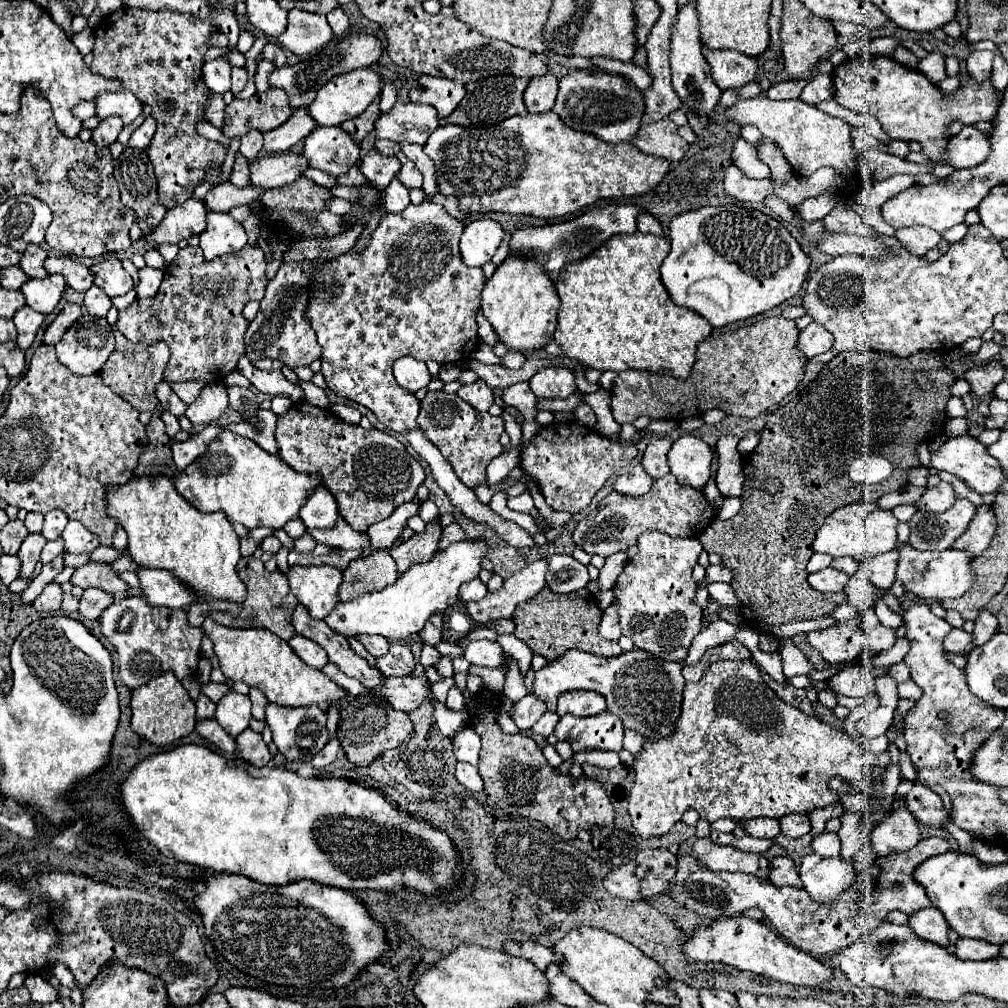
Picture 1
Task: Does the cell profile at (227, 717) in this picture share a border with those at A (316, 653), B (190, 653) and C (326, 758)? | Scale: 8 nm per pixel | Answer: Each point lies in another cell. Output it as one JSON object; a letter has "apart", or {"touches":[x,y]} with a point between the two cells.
{"A":"apart","B":"apart","C":"apart"}

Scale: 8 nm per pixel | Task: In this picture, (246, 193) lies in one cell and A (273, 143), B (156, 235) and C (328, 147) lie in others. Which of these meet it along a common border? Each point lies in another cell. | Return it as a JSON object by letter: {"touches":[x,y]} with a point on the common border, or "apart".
{"A":"apart","B":{"touches":[204,206]},"C":"apart"}

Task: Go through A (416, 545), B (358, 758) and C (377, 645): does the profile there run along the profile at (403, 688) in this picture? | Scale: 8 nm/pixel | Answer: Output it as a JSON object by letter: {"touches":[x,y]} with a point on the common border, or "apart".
{"A":"apart","B":{"touches":[391,704]},"C":"apart"}

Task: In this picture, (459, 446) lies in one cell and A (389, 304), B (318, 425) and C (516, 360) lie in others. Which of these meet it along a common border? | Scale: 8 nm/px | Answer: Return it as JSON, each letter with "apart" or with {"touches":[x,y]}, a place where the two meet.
{"A":{"touches":[440,450]},"B":"apart","C":"apart"}

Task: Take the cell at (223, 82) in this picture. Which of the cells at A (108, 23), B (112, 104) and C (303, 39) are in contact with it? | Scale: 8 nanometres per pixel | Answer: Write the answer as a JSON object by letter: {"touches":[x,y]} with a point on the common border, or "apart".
{"A":{"touches":[203,78]},"B":"apart","C":"apart"}

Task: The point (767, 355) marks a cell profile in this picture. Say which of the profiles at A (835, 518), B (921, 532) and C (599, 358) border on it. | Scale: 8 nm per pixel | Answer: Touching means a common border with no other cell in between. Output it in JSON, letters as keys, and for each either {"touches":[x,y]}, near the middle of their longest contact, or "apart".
{"A":"apart","B":"apart","C":{"touches":[665,371]}}

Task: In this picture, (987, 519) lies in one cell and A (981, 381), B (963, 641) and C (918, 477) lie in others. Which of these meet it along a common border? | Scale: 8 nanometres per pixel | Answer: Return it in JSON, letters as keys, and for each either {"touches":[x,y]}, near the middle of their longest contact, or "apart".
{"A":"apart","B":"apart","C":"apart"}

